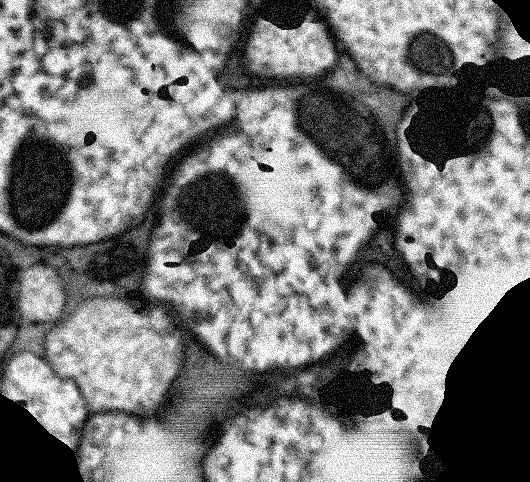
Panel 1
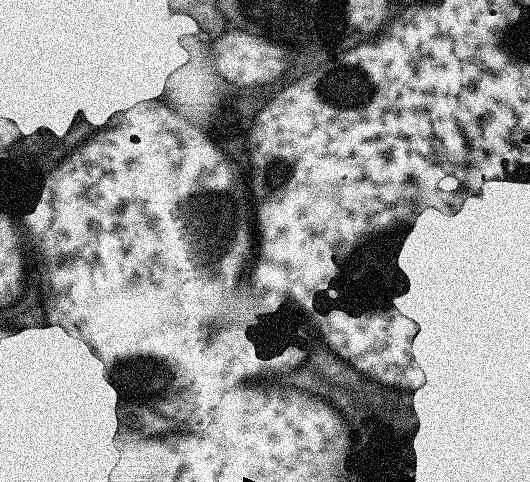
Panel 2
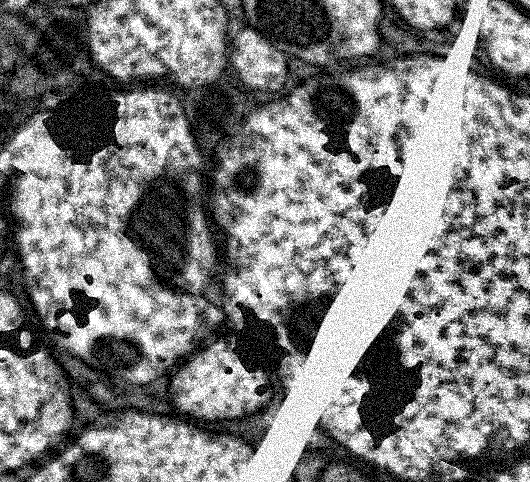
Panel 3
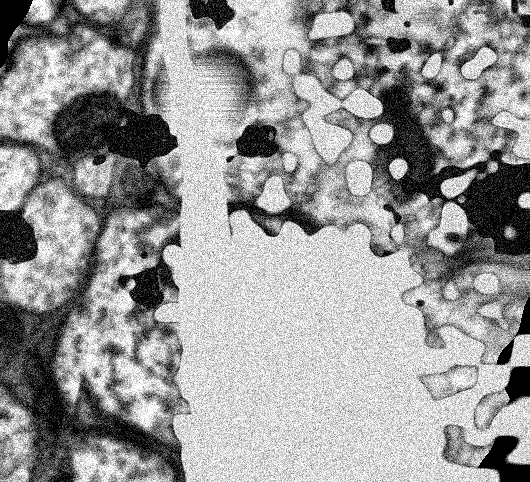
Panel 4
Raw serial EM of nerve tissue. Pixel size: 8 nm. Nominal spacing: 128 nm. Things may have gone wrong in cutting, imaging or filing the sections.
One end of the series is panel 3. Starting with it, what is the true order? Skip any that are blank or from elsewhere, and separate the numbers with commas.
3, 2, 4, 1

